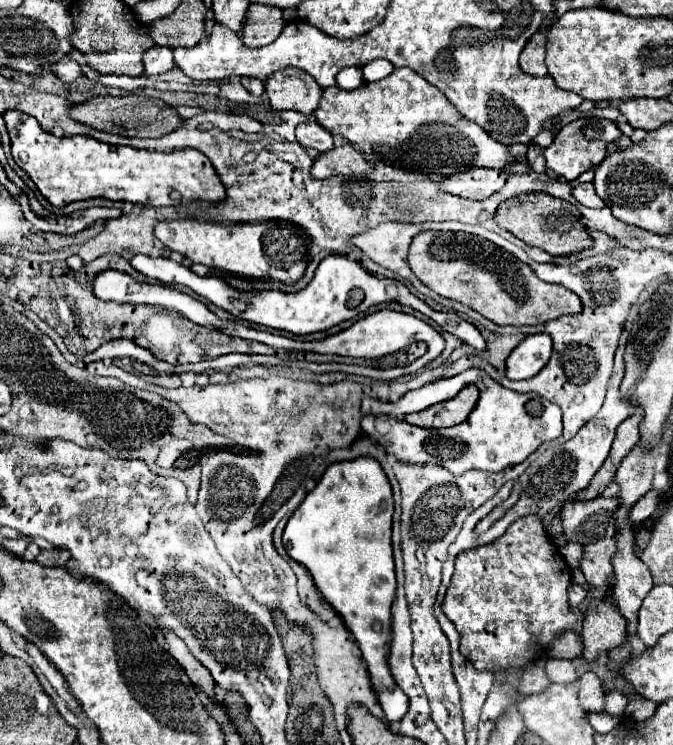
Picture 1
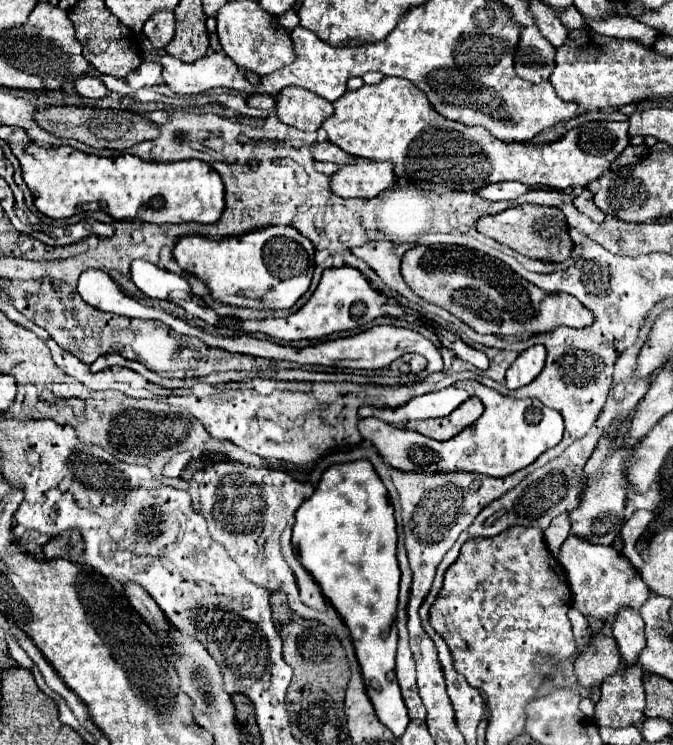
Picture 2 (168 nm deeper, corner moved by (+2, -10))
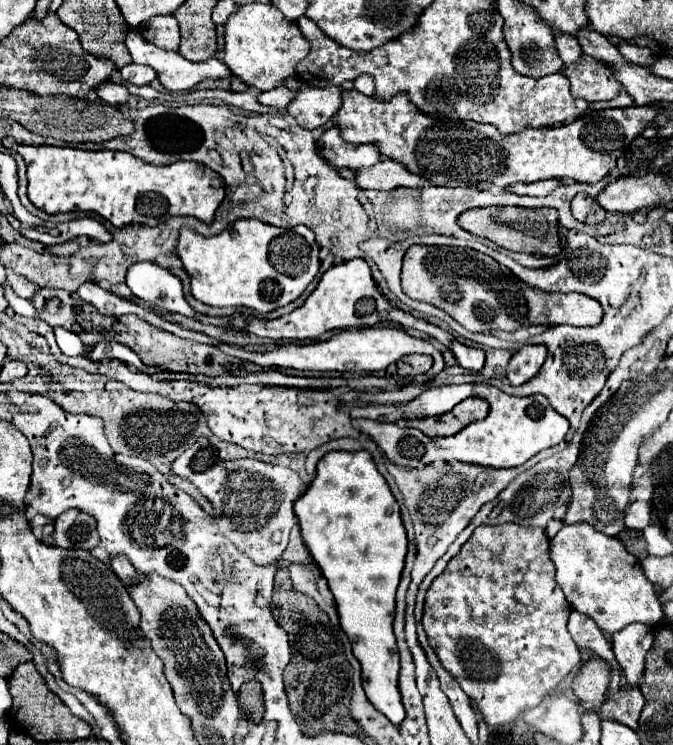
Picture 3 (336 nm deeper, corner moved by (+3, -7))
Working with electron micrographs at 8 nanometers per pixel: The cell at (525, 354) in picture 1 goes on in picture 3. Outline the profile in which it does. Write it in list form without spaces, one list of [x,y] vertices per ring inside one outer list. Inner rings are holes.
[[[525,345],[523,349],[519,349],[507,365],[509,383],[511,385],[523,385],[529,379],[533,379],[539,373],[545,357],[547,357],[545,345]]]

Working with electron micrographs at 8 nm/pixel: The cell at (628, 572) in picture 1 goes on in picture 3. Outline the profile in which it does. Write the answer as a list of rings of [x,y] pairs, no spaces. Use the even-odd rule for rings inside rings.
[[[629,625],[629,627],[621,629],[621,633],[613,633],[613,645],[611,647],[613,647],[615,659],[617,659],[623,675],[625,675],[627,685],[631,685],[631,687],[639,685],[641,675],[645,671],[645,655],[651,649],[651,645],[653,645],[653,633],[647,625]]]

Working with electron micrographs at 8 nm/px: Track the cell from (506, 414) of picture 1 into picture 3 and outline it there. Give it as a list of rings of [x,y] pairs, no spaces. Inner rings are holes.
[[[465,383],[465,385],[443,385],[427,389],[427,397],[447,397],[453,399],[467,399],[467,397],[481,397],[489,403],[489,415],[483,421],[469,425],[467,429],[457,433],[457,447],[441,449],[441,457],[445,461],[463,461],[475,463],[485,467],[517,467],[531,459],[535,453],[553,447],[563,441],[565,433],[569,431],[569,421],[559,415],[543,395],[529,395],[529,397],[513,397],[503,393],[501,389],[489,383]]]

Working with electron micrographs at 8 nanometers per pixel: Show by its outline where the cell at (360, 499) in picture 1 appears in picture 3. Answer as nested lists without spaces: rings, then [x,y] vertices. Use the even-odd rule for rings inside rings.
[[[331,451],[317,463],[317,475],[313,483],[303,493],[303,497],[299,497],[293,509],[301,525],[303,541],[309,547],[315,563],[325,575],[329,589],[335,597],[341,629],[347,633],[353,645],[353,655],[361,663],[363,669],[361,677],[363,677],[363,689],[367,693],[367,699],[393,725],[399,725],[405,719],[405,709],[397,689],[399,653],[393,635],[393,613],[395,613],[395,591],[407,555],[407,535],[401,521],[399,505],[387,481],[377,471],[373,457],[367,451],[355,451],[355,453]]]

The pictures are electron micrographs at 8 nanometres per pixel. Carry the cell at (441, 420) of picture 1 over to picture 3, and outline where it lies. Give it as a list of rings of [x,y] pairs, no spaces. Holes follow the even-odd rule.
[[[465,399],[457,407],[453,407],[445,415],[437,417],[425,417],[425,419],[411,419],[407,421],[407,427],[415,427],[423,431],[429,437],[449,437],[459,433],[463,427],[467,427],[473,421],[485,419],[489,413],[489,405],[485,399]]]

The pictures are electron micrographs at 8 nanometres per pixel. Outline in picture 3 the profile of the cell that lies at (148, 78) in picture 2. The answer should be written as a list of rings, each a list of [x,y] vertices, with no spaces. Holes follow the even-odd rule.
[[[137,63],[125,65],[125,67],[121,69],[121,75],[123,75],[125,81],[135,83],[135,85],[147,85],[147,83],[151,83],[151,81],[155,79],[153,69],[149,69],[147,65],[145,65],[145,67],[143,67],[143,65],[137,65]]]

